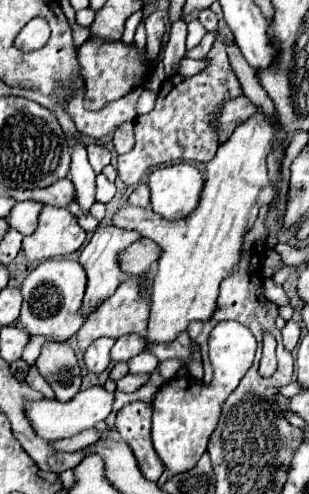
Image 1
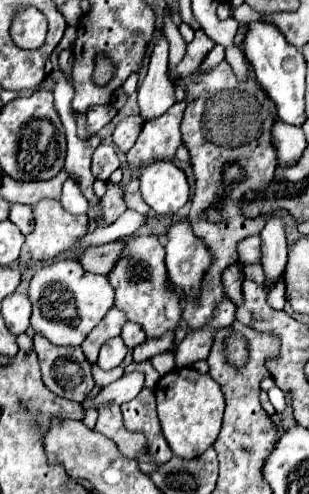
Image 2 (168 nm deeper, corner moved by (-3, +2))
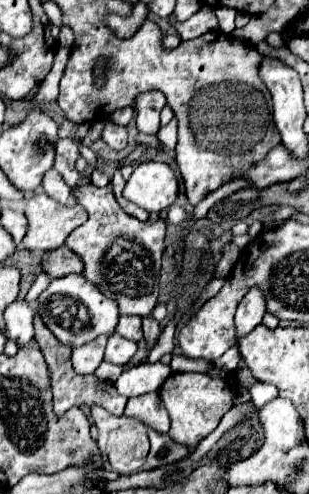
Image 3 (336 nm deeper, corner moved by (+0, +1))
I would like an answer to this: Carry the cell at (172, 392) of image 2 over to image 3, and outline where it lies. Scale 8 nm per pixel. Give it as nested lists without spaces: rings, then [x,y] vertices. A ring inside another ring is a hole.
[[[173,373],[159,389],[159,395],[171,417],[169,437],[175,443],[185,443],[187,447],[195,447],[201,439],[205,439],[219,425],[225,411],[233,407],[233,395],[227,383],[205,373]]]

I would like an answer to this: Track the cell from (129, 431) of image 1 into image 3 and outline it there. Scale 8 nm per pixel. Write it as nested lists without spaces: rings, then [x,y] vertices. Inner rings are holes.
[[[145,393],[141,397],[131,397],[127,401],[125,415],[143,421],[147,427],[153,427],[161,435],[169,431],[169,415],[159,399],[159,393]]]

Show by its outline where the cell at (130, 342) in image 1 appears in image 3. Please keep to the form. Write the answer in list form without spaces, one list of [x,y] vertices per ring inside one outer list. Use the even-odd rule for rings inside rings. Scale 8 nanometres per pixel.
[[[129,315],[129,317],[119,317],[117,323],[117,333],[129,341],[139,341],[143,337],[141,333],[141,317]]]

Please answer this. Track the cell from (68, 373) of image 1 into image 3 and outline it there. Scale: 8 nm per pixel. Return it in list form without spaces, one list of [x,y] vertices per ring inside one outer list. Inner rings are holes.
[[[35,313],[35,323],[33,325],[35,325],[35,343],[39,345],[45,361],[47,361],[49,375],[51,375],[51,391],[53,391],[53,411],[55,411],[55,415],[63,415],[63,409],[69,409],[69,405],[79,407],[79,405],[93,405],[93,403],[99,403],[101,407],[109,409],[113,415],[123,415],[127,399],[115,391],[113,383],[97,381],[95,375],[77,375],[73,371],[73,365],[71,365],[71,349],[55,339],[55,335],[43,325],[43,321],[41,321],[41,317],[37,313]]]

